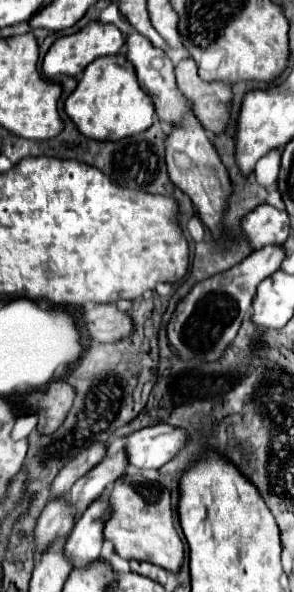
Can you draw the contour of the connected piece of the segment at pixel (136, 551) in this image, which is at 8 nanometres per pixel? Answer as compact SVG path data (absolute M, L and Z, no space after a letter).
M131 473L115 481L109 499L113 515L105 523L105 539L113 541L115 551L123 559L139 559L159 565L171 573L179 573L185 559L185 549L173 525L171 493L161 483Z

